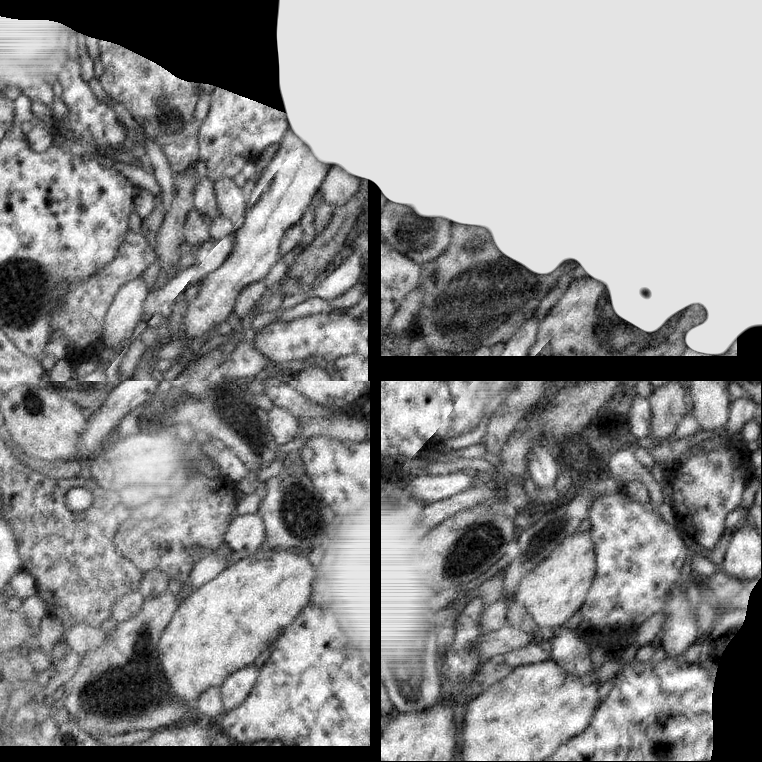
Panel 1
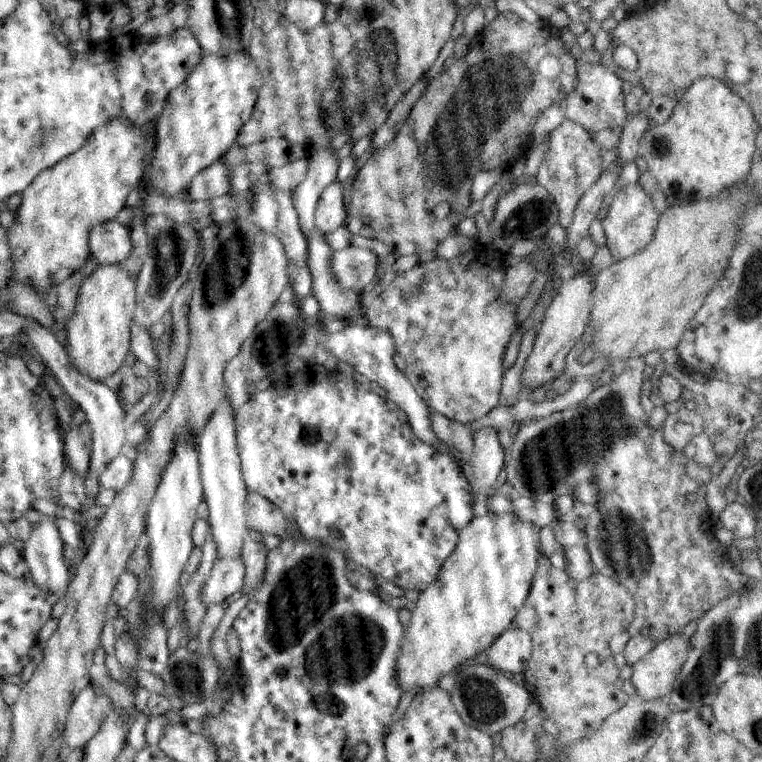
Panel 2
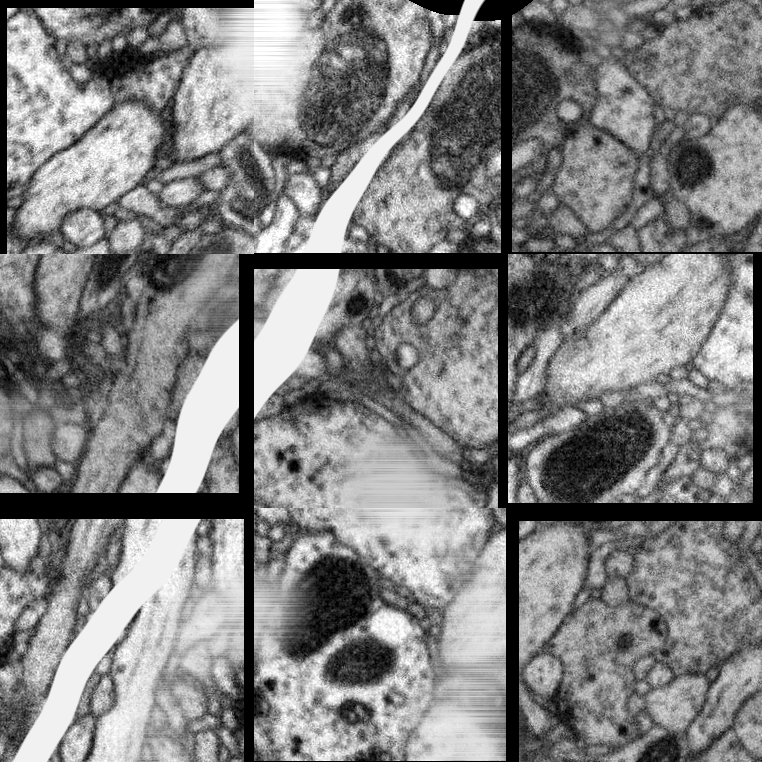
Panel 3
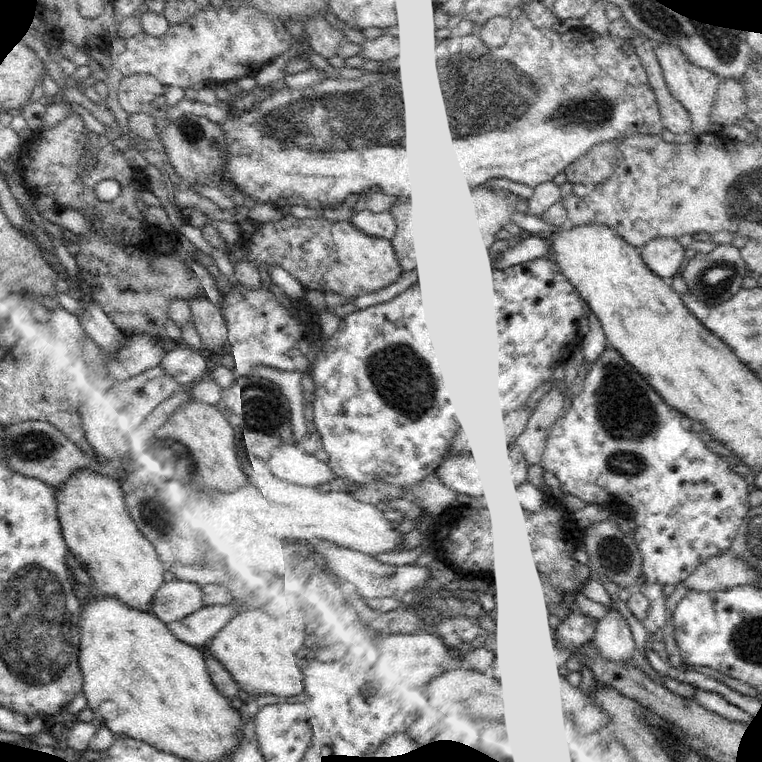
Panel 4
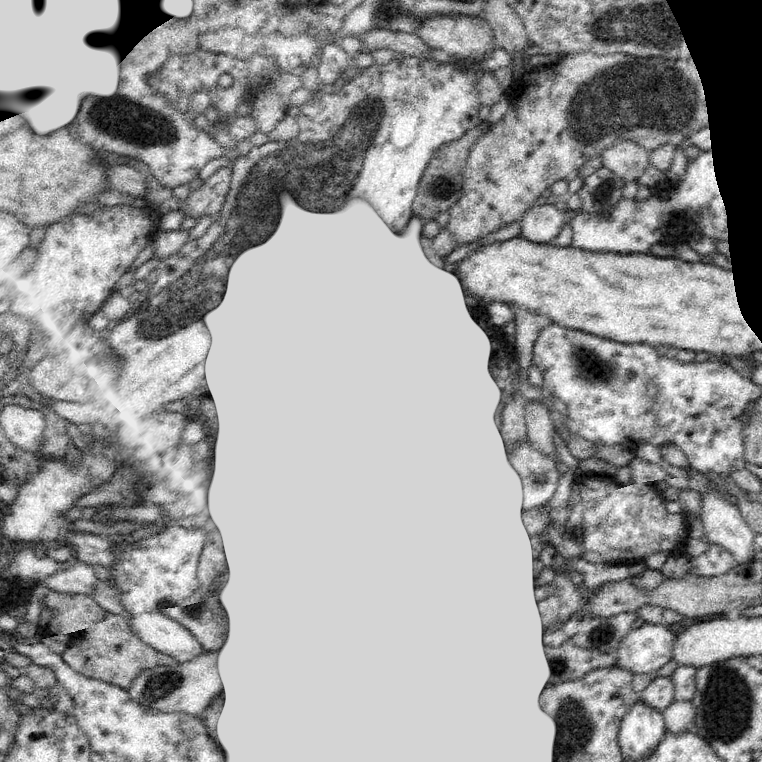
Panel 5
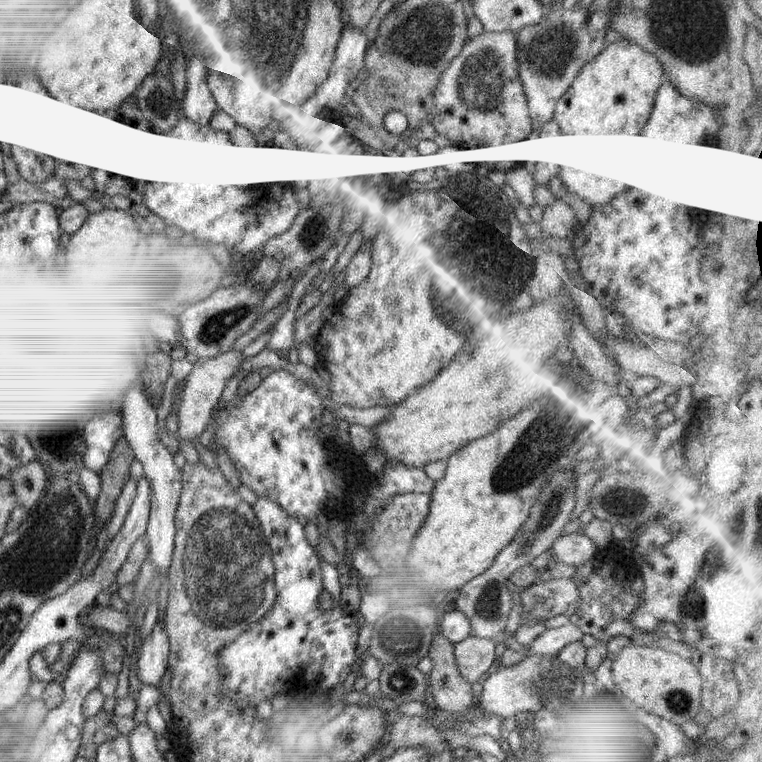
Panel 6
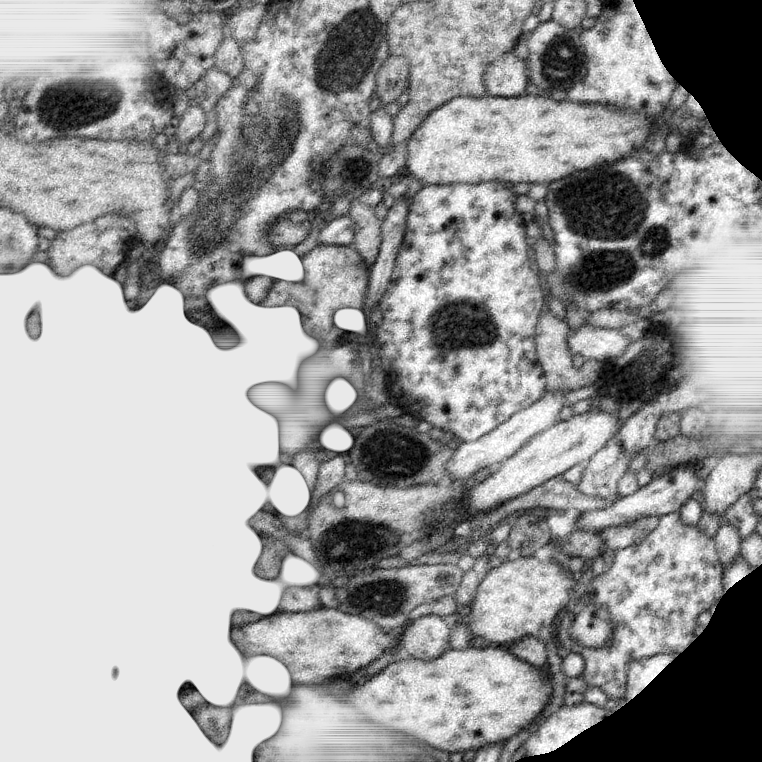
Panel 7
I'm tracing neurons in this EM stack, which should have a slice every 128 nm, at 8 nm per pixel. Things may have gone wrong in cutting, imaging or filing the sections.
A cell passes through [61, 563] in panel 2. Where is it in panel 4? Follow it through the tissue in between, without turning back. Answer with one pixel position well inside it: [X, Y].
[464, 692]

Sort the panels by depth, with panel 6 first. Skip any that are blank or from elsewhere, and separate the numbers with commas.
6, 1, 3, 2, 7, 4, 5

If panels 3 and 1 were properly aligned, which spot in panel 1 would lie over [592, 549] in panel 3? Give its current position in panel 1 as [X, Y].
[169, 639]

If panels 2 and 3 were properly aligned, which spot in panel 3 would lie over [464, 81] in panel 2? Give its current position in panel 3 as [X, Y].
[463, 83]

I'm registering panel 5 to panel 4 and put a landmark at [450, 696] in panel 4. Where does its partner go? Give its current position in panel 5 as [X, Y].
[681, 662]

